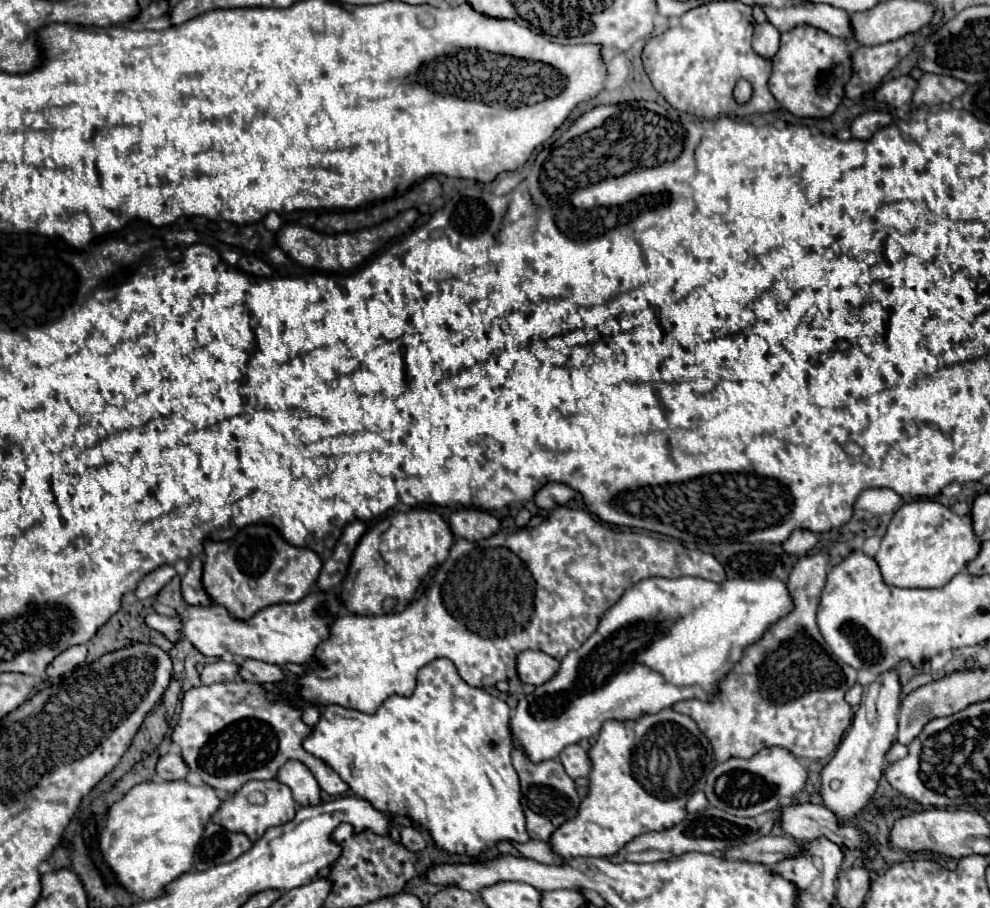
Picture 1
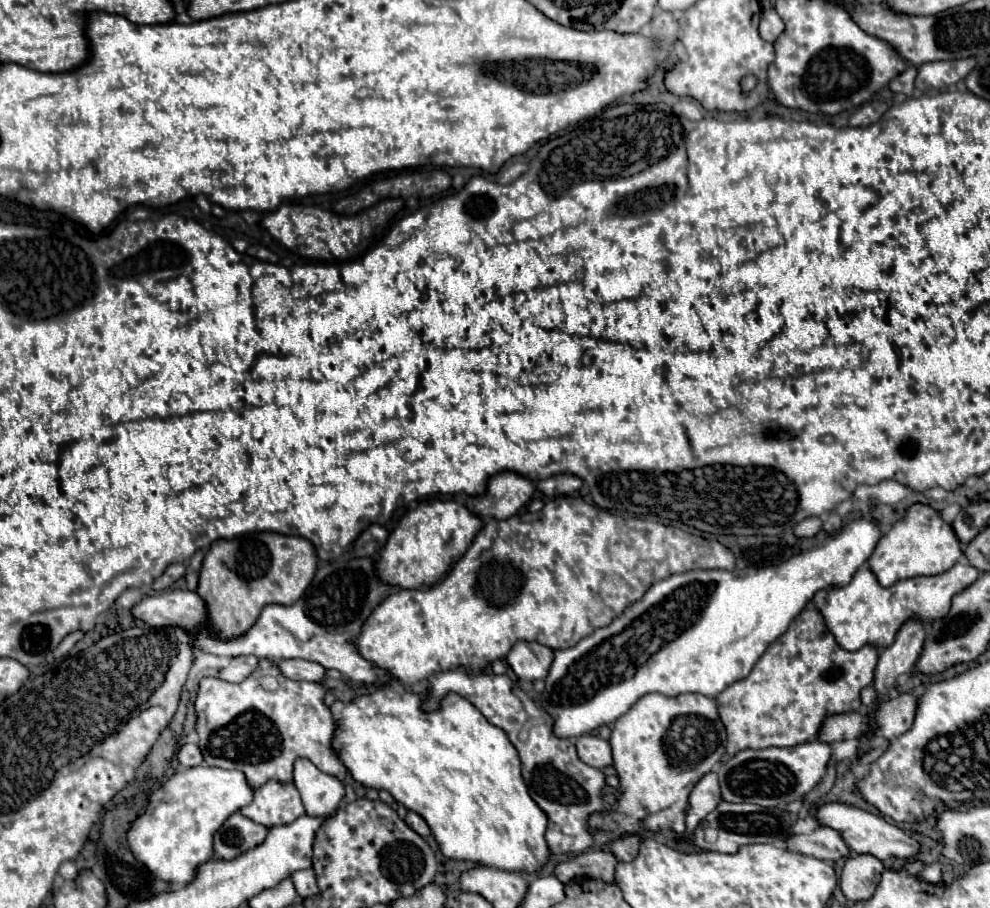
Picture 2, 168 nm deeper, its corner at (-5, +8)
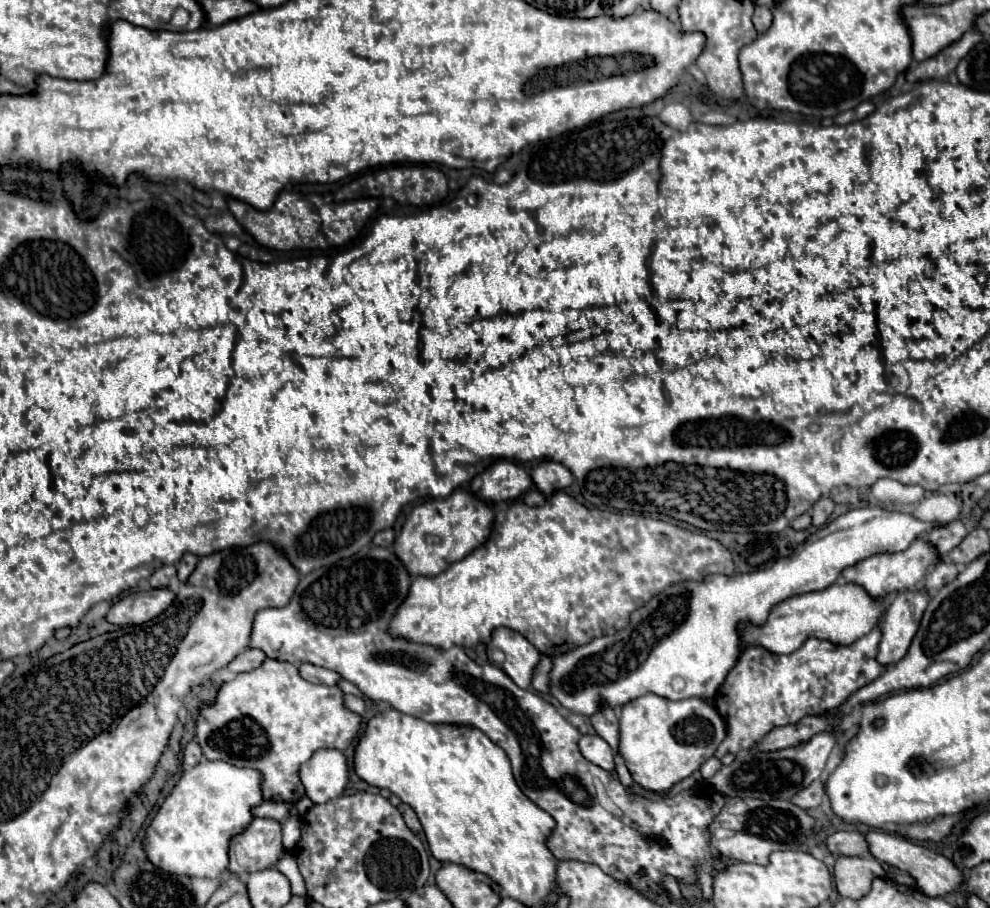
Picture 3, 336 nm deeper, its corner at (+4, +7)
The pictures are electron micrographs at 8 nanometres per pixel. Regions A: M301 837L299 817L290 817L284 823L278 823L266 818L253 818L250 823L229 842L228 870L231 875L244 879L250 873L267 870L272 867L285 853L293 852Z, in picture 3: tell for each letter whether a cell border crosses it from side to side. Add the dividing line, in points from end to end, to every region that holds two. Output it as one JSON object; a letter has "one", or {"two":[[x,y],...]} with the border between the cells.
{"A":{"two":[[281,823],[281,845],[285,852]]}}

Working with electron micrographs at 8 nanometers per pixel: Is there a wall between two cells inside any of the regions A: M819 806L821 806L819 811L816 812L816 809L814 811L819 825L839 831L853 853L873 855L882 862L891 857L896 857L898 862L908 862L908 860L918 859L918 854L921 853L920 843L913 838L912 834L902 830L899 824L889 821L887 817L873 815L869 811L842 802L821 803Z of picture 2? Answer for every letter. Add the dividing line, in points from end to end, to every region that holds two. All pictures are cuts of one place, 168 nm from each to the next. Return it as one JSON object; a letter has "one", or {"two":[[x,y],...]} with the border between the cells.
{"A":"one"}

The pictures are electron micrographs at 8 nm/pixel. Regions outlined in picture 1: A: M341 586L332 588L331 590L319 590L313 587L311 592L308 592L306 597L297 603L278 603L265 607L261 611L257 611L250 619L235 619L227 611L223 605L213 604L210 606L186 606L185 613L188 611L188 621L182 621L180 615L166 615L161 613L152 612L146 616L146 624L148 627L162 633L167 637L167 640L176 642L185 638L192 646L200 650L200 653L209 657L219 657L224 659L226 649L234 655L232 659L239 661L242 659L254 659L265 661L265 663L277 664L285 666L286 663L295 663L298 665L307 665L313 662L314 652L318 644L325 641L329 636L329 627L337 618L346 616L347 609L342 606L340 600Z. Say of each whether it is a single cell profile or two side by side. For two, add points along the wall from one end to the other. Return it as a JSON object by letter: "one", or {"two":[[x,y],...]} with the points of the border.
{"A":"one"}

